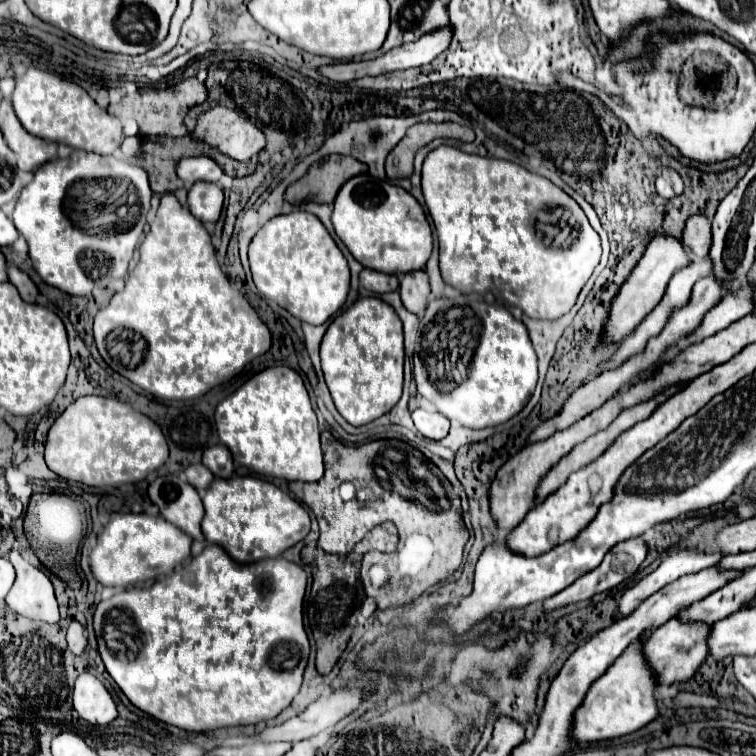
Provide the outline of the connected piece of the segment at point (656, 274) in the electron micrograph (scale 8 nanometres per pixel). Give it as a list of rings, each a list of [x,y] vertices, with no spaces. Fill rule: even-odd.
[[[656,236],[656,240],[652,240],[652,244],[648,244],[648,250],[640,258],[636,272],[624,282],[624,286],[620,288],[620,294],[612,300],[612,310],[610,310],[606,330],[604,330],[604,340],[616,342],[616,340],[622,340],[624,336],[628,336],[630,332],[634,332],[636,326],[648,316],[648,312],[652,312],[652,308],[656,308],[656,304],[660,304],[674,272],[688,264],[690,264],[690,254],[680,240],[672,240],[672,236]]]

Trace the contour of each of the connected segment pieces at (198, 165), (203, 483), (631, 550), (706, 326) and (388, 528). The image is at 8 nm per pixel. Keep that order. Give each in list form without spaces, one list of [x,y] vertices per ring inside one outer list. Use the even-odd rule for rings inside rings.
[[[186,158],[186,160],[180,160],[176,172],[184,180],[186,188],[190,188],[198,180],[218,182],[224,176],[220,166],[210,158]]]
[[[202,464],[188,466],[188,468],[184,470],[184,474],[186,474],[186,480],[188,480],[196,490],[198,490],[198,494],[200,494],[200,496],[204,496],[204,492],[206,492],[208,484],[214,480],[212,472],[208,472],[208,468],[204,468]]]
[[[634,538],[634,540],[630,540],[630,542],[618,542],[614,548],[610,548],[610,552],[608,552],[608,554],[604,556],[604,560],[602,560],[602,564],[600,564],[594,572],[584,574],[582,578],[578,578],[578,580],[576,580],[572,586],[568,586],[566,590],[562,590],[562,592],[558,592],[556,596],[544,600],[544,610],[550,612],[550,610],[554,610],[554,608],[560,608],[560,606],[566,606],[566,604],[572,604],[572,602],[588,600],[588,598],[592,598],[592,596],[598,594],[598,592],[606,592],[606,590],[618,586],[620,582],[624,582],[626,578],[630,578],[630,576],[638,570],[638,566],[644,562],[646,554],[648,554],[648,546],[646,546],[646,542],[644,542],[642,538]]]
[[[744,284],[744,288],[740,290],[740,296],[726,296],[724,300],[720,300],[704,318],[704,324],[696,330],[694,340],[702,340],[708,338],[724,328],[728,328],[732,322],[744,318],[746,314],[752,312],[752,286]]]
[[[384,524],[384,526],[378,526],[374,528],[366,538],[364,538],[364,544],[360,546],[368,546],[372,544],[372,550],[394,550],[396,548],[396,542],[398,542],[398,534],[396,534],[396,528],[392,524]]]

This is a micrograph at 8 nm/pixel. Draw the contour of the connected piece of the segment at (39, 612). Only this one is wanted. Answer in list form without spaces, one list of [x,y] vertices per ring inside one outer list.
[[[12,550],[8,558],[16,568],[16,582],[6,596],[10,610],[34,622],[58,624],[58,604],[48,572],[26,562],[18,550]]]

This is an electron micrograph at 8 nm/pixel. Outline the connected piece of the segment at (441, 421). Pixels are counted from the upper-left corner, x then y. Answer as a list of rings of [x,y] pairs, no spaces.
[[[418,408],[412,412],[412,420],[418,432],[430,440],[442,440],[450,430],[450,420],[438,412],[426,412]]]

